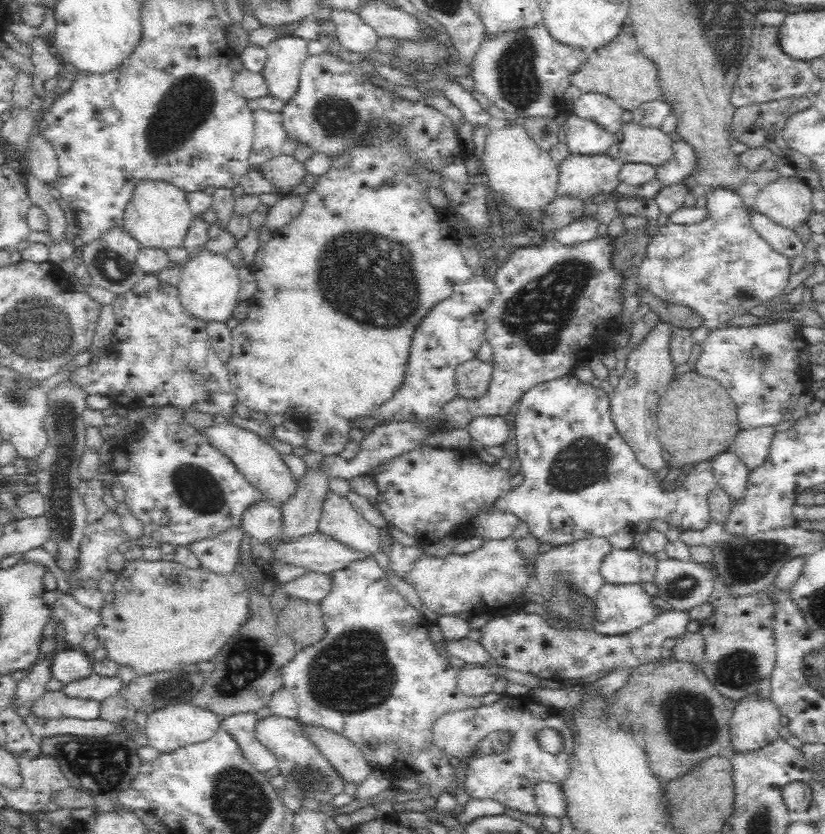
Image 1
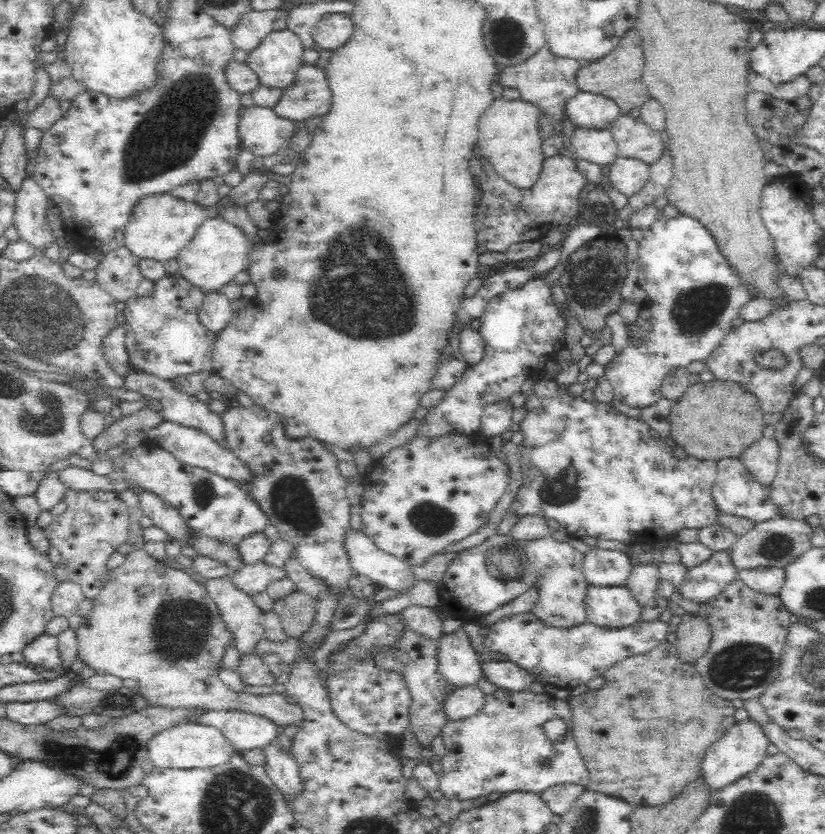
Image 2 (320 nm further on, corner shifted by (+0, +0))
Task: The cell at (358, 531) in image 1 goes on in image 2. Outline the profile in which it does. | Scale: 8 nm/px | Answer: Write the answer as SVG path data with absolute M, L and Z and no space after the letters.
M350 528L344 536L344 550L355 574L367 576L376 585L408 590L414 586L411 566L396 555L386 553L362 529Z

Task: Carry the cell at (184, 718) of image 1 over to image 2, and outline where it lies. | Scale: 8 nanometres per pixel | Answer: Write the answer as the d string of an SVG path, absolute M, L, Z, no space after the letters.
M178 721L164 728L149 740L147 747L148 763L160 768L211 768L230 760L235 753L233 745L224 737L221 730L200 721Z

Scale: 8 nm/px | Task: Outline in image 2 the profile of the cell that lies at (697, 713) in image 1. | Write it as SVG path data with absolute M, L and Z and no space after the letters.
M668 641L661 643L648 652L626 657L624 660L613 664L612 667L606 670L603 677L605 682L603 682L601 688L590 688L586 692L582 692L582 694L577 696L571 695L566 699L573 718L570 732L576 742L579 754L583 757L586 769L590 774L587 790L610 797L614 796L614 798L618 799L622 798L624 802L634 804L634 808L654 807L670 803L670 800L674 800L674 798L677 798L681 794L688 782L694 782L696 778L699 778L703 774L701 767L707 750L711 745L714 745L714 742L722 739L726 729L729 729L736 723L734 716L737 708L734 707L731 701L720 698L718 695L710 692L710 689L703 681L703 676L696 670L695 665L684 662L680 658L680 655L678 655L677 645L674 643L670 644Z

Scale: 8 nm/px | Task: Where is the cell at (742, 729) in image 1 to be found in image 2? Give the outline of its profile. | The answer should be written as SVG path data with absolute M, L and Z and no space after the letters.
M750 718L738 721L729 729L726 729L722 739L714 742L714 745L711 745L707 750L701 767L703 771L702 776L706 778L713 791L720 790L720 788L736 782L743 775L756 770L767 756L766 748L768 748L769 744L770 740L767 732L760 723Z

